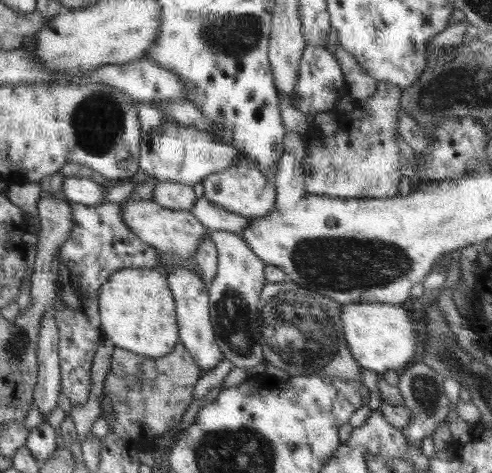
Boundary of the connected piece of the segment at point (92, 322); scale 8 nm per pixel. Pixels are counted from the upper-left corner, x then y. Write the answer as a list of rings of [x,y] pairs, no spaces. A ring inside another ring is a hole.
[[[148,177],[142,183],[139,183],[137,180],[135,181],[135,190],[131,194],[131,198],[129,200],[123,200],[123,202],[108,202],[108,203],[100,203],[99,205],[86,205],[80,202],[71,202],[70,206],[73,209],[73,230],[71,236],[67,238],[64,244],[61,246],[59,255],[57,256],[59,262],[59,274],[60,276],[57,278],[58,287],[60,289],[60,296],[62,296],[62,300],[64,300],[64,308],[62,311],[55,310],[55,321],[59,330],[59,340],[58,340],[58,356],[59,356],[59,366],[60,366],[60,374],[61,374],[61,388],[70,398],[70,402],[72,404],[72,408],[75,408],[79,405],[85,404],[88,401],[88,396],[90,396],[90,386],[92,386],[92,380],[90,380],[90,368],[92,368],[92,356],[94,356],[94,350],[96,350],[96,344],[100,343],[102,338],[106,338],[104,334],[104,330],[101,326],[101,315],[100,315],[100,292],[102,286],[104,286],[105,282],[109,280],[112,274],[121,271],[122,269],[141,269],[141,268],[149,268],[149,269],[157,269],[157,264],[159,263],[159,256],[161,253],[157,249],[155,249],[150,243],[146,242],[144,239],[138,237],[138,235],[134,234],[132,230],[129,229],[128,225],[124,221],[124,203],[128,201],[152,201],[153,200],[153,188],[155,184],[160,181],[156,178]]]

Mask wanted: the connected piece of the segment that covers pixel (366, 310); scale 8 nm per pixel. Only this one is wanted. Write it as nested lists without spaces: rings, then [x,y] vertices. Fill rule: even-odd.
[[[370,301],[343,305],[341,321],[346,344],[360,367],[378,374],[388,371],[401,372],[411,362],[419,360],[420,330],[414,329],[408,309],[404,309],[400,304]]]

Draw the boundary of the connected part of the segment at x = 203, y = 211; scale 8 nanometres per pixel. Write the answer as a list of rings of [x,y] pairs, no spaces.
[[[204,197],[196,199],[189,211],[210,233],[214,233],[216,230],[242,233],[251,219],[251,217],[242,216],[215,205]]]

